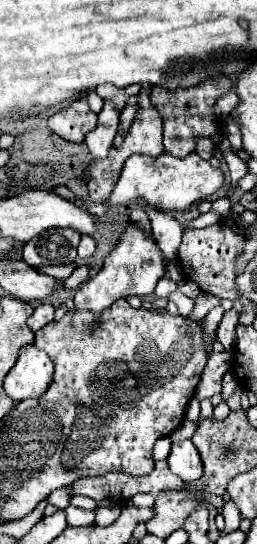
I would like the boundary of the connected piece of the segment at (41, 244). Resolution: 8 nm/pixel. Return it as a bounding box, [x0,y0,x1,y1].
[22,228,80,266]

